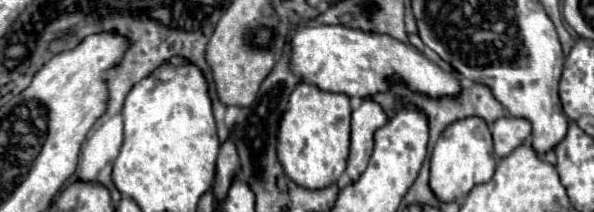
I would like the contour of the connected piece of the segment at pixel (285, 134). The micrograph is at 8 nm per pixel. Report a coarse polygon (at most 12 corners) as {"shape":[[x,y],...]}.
{"shape":[[299,83],[277,135],[287,177],[337,183],[349,97]]}

